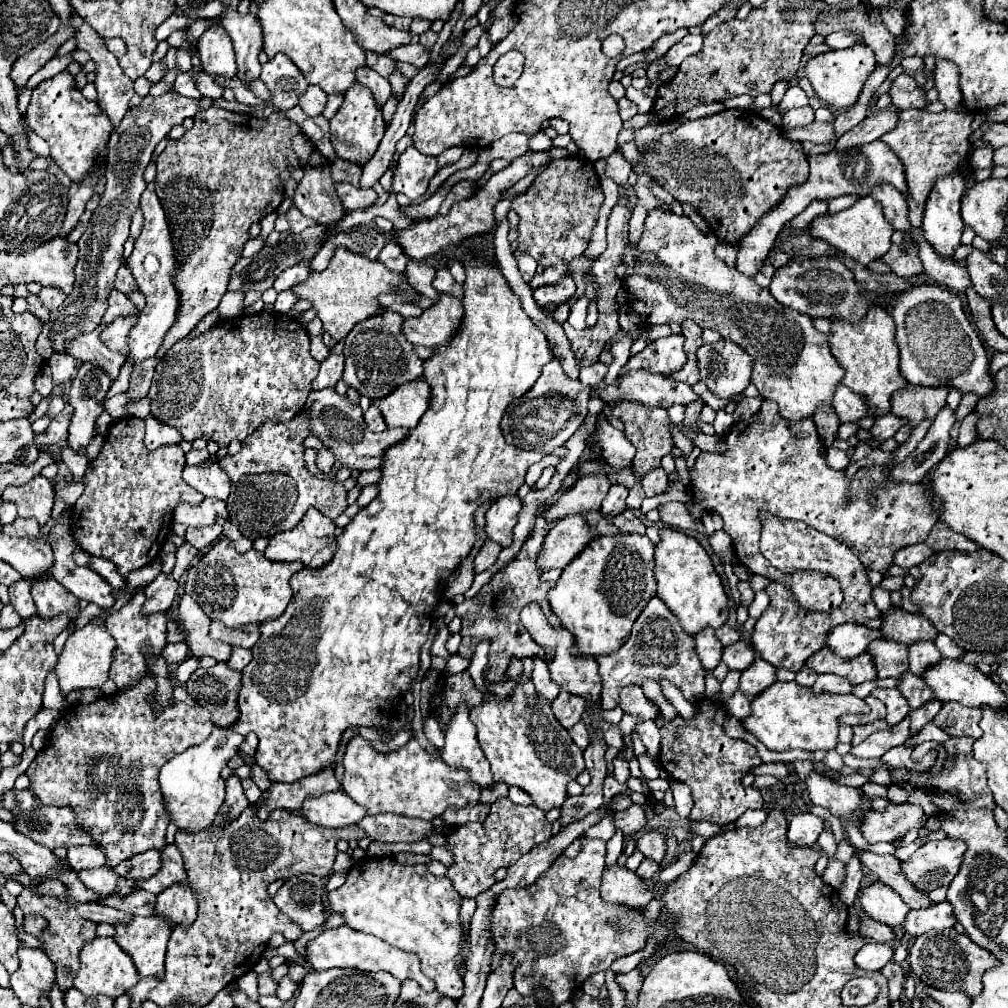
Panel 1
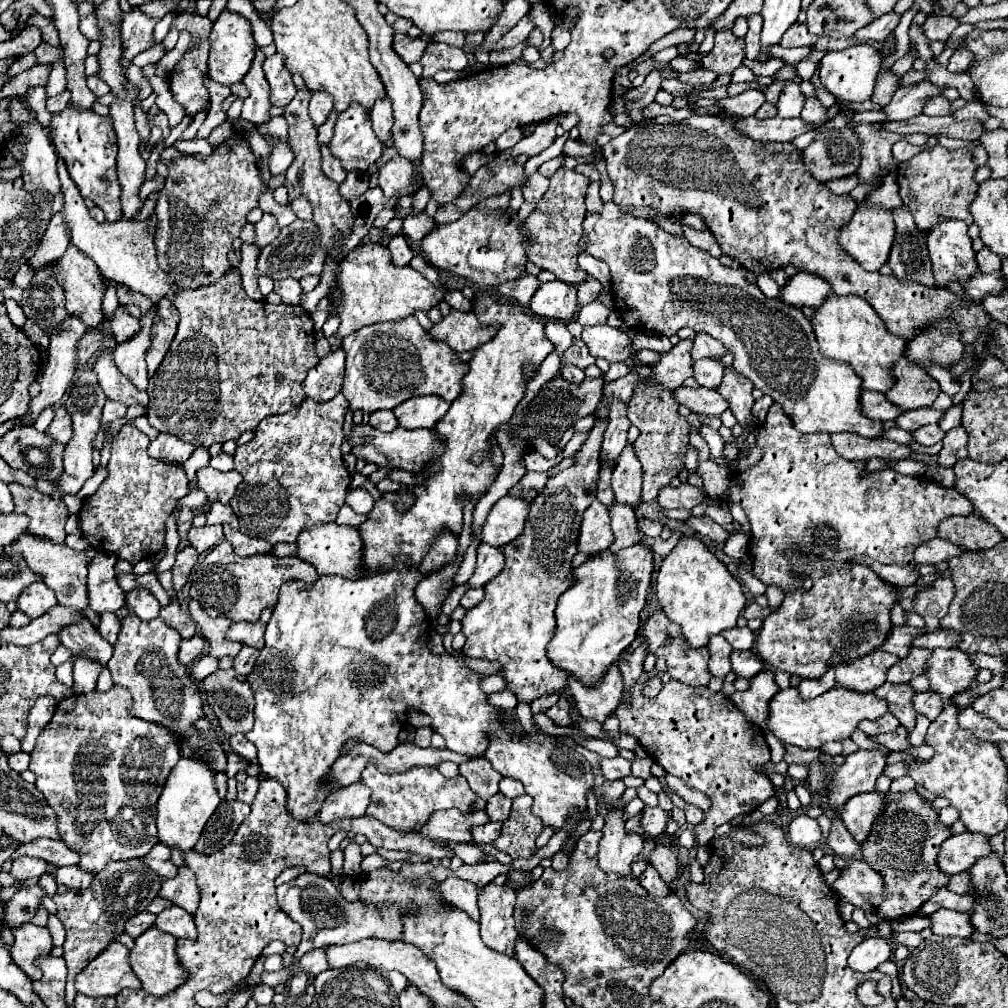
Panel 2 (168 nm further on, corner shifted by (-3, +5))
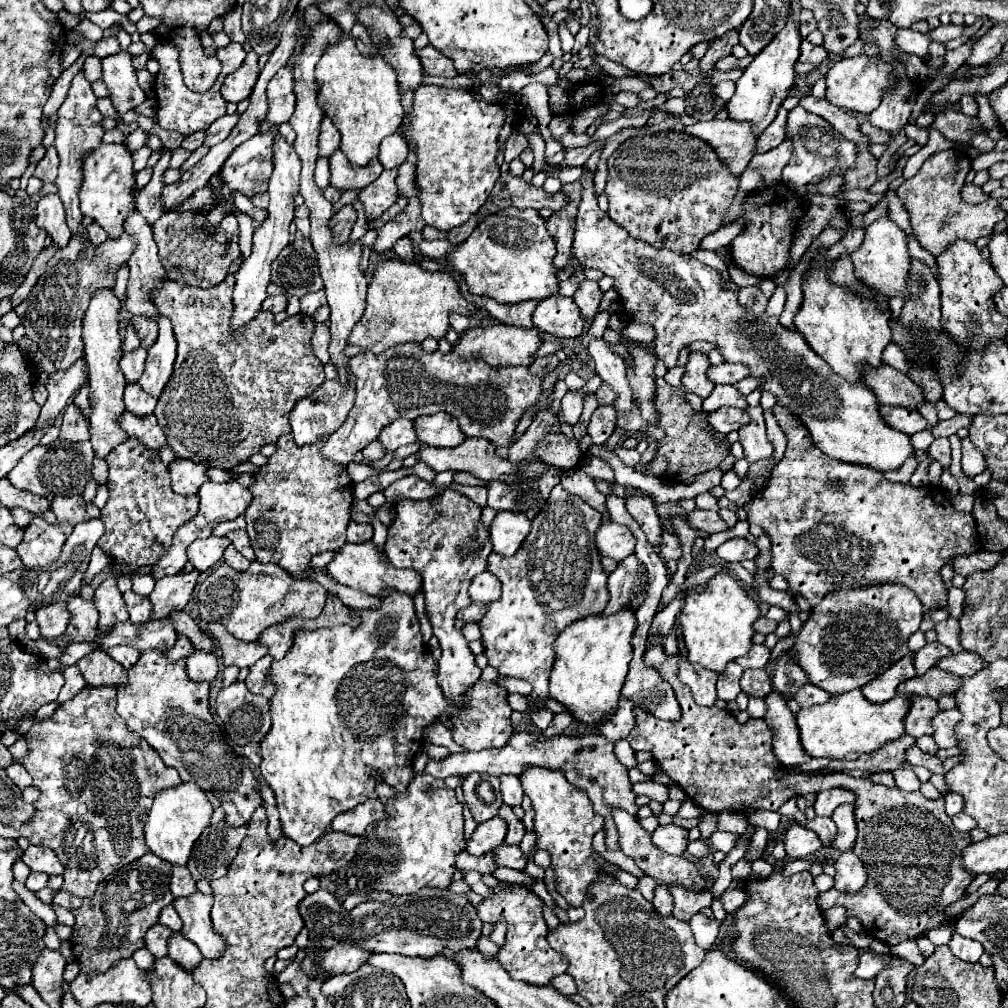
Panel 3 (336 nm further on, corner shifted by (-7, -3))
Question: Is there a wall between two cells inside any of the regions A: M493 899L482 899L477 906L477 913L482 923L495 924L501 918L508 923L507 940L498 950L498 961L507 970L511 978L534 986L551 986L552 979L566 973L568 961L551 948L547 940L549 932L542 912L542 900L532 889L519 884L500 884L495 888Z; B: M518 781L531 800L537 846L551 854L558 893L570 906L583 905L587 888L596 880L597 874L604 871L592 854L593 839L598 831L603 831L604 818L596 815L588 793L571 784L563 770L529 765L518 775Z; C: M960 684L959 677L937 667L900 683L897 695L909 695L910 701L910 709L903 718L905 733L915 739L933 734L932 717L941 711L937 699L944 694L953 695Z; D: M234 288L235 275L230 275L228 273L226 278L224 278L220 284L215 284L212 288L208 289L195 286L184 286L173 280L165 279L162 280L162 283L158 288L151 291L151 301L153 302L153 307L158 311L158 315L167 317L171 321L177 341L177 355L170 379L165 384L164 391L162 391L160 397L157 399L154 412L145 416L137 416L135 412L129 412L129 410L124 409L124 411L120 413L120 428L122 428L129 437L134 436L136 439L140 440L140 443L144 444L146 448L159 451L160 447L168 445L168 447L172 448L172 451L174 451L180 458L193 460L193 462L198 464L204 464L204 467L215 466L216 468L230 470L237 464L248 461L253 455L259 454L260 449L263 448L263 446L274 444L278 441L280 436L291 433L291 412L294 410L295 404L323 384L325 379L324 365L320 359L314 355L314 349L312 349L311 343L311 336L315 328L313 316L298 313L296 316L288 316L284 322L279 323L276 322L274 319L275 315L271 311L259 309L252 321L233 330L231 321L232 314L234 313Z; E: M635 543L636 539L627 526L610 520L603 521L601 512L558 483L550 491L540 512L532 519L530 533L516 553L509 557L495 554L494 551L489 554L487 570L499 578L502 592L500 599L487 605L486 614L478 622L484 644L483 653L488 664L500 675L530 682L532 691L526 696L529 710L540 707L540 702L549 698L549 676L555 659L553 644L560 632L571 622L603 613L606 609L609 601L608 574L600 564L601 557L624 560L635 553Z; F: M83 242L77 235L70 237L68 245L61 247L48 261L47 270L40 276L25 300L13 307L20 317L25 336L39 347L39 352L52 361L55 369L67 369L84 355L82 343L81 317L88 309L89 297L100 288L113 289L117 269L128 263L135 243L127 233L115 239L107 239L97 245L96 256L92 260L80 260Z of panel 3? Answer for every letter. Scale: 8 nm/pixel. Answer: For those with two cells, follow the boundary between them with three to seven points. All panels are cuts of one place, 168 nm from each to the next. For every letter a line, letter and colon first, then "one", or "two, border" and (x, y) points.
A: one
B: one
C: two, border (909, 695), (927, 695), (936, 699)
D: two, border (153, 412), (160, 428), (167, 444)
E: two, border (602, 520), (597, 526), (594, 535), (595, 546), (600, 557)
F: one

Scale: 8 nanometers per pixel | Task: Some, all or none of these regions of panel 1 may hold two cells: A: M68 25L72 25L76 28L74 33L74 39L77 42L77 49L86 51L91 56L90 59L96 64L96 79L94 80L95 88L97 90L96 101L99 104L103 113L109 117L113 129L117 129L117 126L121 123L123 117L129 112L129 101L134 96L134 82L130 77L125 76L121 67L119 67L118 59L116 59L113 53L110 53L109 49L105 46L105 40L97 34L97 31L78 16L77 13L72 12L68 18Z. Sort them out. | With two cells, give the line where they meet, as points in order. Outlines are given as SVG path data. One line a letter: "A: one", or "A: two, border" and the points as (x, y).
A: one

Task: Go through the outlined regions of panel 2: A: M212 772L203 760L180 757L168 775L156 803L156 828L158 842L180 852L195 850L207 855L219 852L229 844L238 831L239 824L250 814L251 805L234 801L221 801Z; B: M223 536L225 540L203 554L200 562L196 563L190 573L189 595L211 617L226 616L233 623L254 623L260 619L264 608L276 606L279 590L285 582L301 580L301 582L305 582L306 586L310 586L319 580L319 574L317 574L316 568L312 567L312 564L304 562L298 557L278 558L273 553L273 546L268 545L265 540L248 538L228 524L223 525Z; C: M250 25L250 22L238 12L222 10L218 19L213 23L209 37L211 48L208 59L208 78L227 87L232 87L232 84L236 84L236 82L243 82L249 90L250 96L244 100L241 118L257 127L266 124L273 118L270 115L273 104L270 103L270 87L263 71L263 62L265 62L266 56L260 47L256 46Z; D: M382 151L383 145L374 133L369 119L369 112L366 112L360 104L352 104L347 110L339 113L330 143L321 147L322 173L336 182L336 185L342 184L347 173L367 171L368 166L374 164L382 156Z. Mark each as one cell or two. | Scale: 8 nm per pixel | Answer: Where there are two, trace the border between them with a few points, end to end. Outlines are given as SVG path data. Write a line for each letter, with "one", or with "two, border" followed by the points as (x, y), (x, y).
A: two, border (221, 801), (203, 825), (193, 848)
B: two, border (225, 538), (232, 549), (240, 556), (255, 553), (273, 554)
C: two, border (257, 47), (252, 57), (251, 65), (242, 81)
D: two, border (328, 144), (328, 150), (341, 163), (346, 173)

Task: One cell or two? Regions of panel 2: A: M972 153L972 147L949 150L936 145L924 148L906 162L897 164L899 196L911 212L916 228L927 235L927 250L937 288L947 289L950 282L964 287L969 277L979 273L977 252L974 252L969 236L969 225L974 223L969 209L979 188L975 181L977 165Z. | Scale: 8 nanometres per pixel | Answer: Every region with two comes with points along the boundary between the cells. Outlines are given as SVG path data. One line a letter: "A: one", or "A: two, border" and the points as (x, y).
A: two, border (968, 225), (961, 219), (943, 218), (926, 234)

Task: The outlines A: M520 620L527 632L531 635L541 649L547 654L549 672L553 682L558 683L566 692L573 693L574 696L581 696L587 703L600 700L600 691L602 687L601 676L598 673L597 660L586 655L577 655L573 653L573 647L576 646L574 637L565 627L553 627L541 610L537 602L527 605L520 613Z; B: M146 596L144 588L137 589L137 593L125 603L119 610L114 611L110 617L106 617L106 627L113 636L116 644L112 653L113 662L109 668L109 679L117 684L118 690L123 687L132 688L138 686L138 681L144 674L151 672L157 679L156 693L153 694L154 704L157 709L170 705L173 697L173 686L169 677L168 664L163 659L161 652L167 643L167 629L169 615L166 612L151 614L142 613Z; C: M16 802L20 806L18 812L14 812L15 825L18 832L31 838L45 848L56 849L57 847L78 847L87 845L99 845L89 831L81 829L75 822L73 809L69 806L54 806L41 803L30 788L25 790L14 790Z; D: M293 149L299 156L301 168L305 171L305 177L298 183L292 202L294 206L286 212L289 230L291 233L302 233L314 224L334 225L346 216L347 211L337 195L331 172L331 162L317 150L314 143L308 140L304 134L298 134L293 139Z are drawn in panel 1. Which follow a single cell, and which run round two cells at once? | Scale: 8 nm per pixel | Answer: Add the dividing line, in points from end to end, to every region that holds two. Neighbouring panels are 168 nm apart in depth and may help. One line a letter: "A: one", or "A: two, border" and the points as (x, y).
A: one
B: one
C: one
D: two, border (293, 206), (296, 206), (316, 223)

